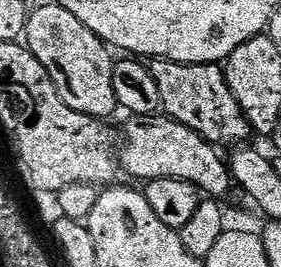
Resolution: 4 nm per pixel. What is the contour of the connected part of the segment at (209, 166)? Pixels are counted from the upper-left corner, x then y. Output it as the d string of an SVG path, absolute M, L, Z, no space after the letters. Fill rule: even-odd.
M157 116L152 120L137 120L129 130L129 147L125 155L120 155L119 162L125 165L125 170L133 178L170 178L183 180L196 186L202 195L213 200L224 199L224 194L231 187L231 170L220 158L218 147L205 142L198 132L187 128L175 119Z

